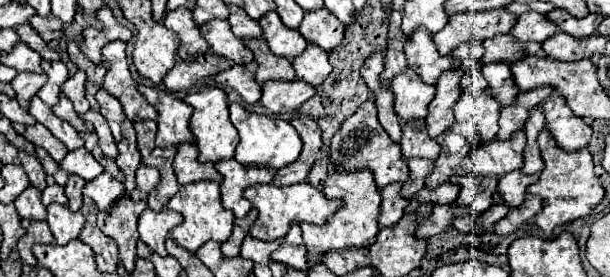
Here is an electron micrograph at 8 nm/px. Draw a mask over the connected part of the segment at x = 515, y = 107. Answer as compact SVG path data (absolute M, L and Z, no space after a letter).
M536 86L528 92L520 92L518 98L514 100L514 104L510 106L502 106L500 108L500 132L498 132L498 138L506 140L510 138L516 130L524 128L524 122L528 118L528 112L530 108L534 108L536 104L540 104L542 100L546 100L550 96L550 86Z

